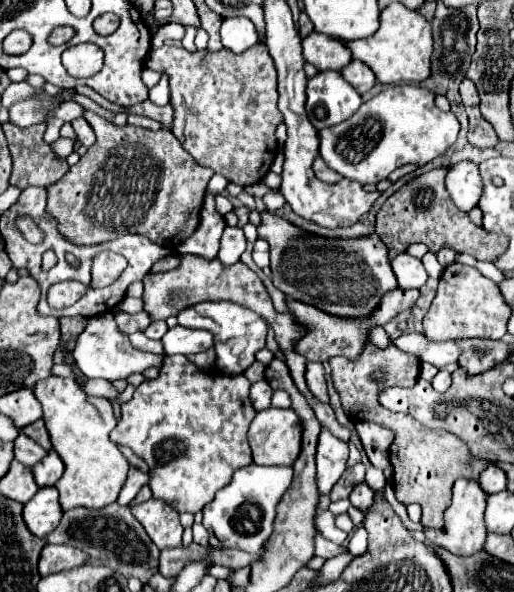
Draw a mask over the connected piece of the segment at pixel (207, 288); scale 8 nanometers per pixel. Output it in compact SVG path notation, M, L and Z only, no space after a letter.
M183 255L181 257L181 265L173 271L165 271L165 273L147 273L145 279L143 279L143 285L145 285L145 291L143 291L143 311L147 311L151 315L151 321L161 321L161 319L167 319L171 315L177 315L179 311L191 307L191 305L197 305L201 301L231 301L231 303L237 303L237 305L243 305L243 307L249 307L251 311L259 313L273 329L275 329L275 337L277 337L277 343L279 343L279 349L281 353L285 355L285 363L291 371L291 377L297 385L297 389L305 395L309 407L315 411L317 419L321 425L339 425L335 421L335 413L329 405L323 405L319 403L307 389L305 385L305 359L295 351L295 343L307 333L305 327L301 327L301 323L291 315L291 313L277 313L273 309L273 303L271 303L271 297L263 285L263 281L247 267L243 265L241 261L231 265L231 267L225 267L219 259L213 259L213 261L205 261L197 255Z

